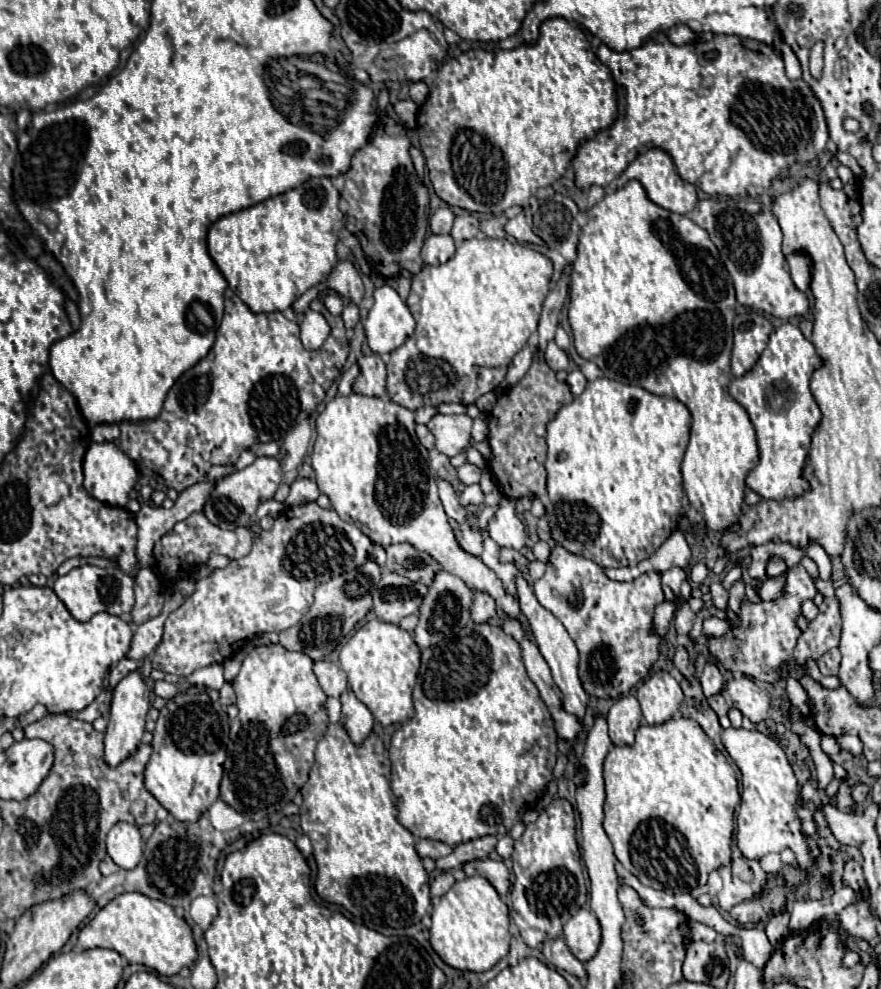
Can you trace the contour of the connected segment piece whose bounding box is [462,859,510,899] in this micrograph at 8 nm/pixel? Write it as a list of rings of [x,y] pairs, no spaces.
[[[478,859],[478,861],[470,861],[464,863],[462,871],[466,873],[466,877],[474,877],[474,875],[482,875],[486,877],[494,889],[500,893],[502,899],[506,899],[508,891],[510,891],[510,873],[506,869],[506,865],[502,861],[494,861],[494,859]]]

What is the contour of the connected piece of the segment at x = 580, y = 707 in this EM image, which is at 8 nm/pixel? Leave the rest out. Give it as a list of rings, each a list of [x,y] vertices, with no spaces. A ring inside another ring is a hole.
[[[518,571],[516,573],[516,589],[518,589],[518,601],[520,601],[520,609],[522,613],[526,615],[528,623],[530,623],[530,629],[534,633],[534,639],[536,639],[536,645],[542,653],[542,657],[546,659],[550,671],[552,671],[552,677],[554,677],[554,683],[562,689],[564,697],[566,697],[566,709],[570,709],[570,713],[578,713],[578,717],[584,717],[586,713],[586,703],[588,703],[588,693],[582,689],[582,683],[578,679],[578,649],[574,645],[574,641],[570,639],[568,631],[564,629],[564,625],[548,611],[544,609],[534,591],[532,591],[532,585],[524,579],[524,575]]]

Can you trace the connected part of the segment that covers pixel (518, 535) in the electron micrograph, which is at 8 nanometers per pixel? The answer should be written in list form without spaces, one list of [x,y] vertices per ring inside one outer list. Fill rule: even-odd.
[[[500,499],[496,513],[488,521],[488,533],[500,547],[522,549],[526,545],[526,531],[514,511],[512,499]]]

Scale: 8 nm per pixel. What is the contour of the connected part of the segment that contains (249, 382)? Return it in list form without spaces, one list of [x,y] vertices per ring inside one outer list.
[[[226,289],[226,311],[224,311],[222,325],[220,325],[220,329],[218,329],[218,333],[216,333],[216,343],[214,343],[214,347],[208,351],[208,355],[206,355],[202,361],[198,361],[192,369],[188,369],[186,373],[182,373],[182,375],[176,379],[176,383],[172,385],[172,389],[170,389],[168,395],[166,395],[166,401],[164,401],[164,407],[162,407],[160,415],[158,415],[156,419],[146,419],[146,421],[136,421],[136,423],[132,423],[132,421],[122,421],[122,423],[120,423],[118,447],[138,465],[140,471],[150,471],[150,473],[162,477],[164,483],[166,483],[166,487],[174,487],[176,491],[182,491],[184,487],[188,487],[188,485],[204,479],[206,473],[208,473],[208,469],[210,469],[212,465],[234,465],[234,463],[238,461],[240,453],[242,453],[244,449],[248,449],[250,445],[254,445],[254,443],[258,443],[258,441],[264,443],[264,441],[284,439],[284,437],[294,429],[294,425],[298,425],[302,419],[306,419],[306,417],[316,409],[316,405],[324,399],[328,387],[330,387],[330,385],[334,383],[334,379],[342,373],[342,367],[344,367],[346,357],[348,357],[348,351],[350,351],[342,317],[334,317],[334,315],[332,315],[322,303],[318,303],[318,301],[312,301],[310,309],[312,309],[312,311],[318,311],[320,315],[324,315],[324,319],[326,319],[328,325],[330,325],[330,335],[328,335],[328,339],[324,341],[324,349],[316,349],[316,351],[306,351],[306,349],[302,347],[302,341],[300,341],[300,325],[298,325],[298,317],[296,317],[296,313],[294,313],[292,307],[288,307],[286,311],[274,311],[274,313],[252,313],[252,311],[234,295],[232,289]]]

